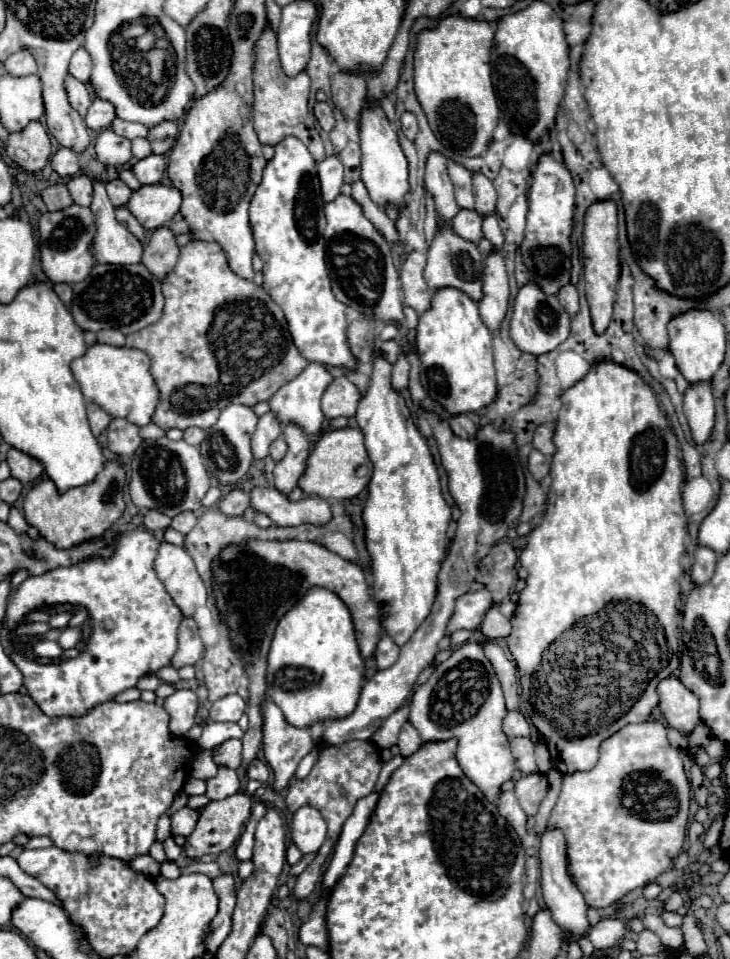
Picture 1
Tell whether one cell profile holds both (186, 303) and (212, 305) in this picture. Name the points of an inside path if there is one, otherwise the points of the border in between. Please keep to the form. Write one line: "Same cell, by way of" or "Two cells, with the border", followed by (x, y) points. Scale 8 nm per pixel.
Same cell, by way of (198, 304)

